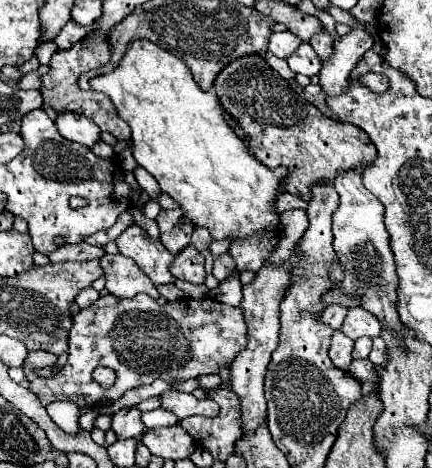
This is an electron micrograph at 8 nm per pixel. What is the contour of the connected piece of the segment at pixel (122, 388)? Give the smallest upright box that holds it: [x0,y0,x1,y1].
[25,294,247,420]

